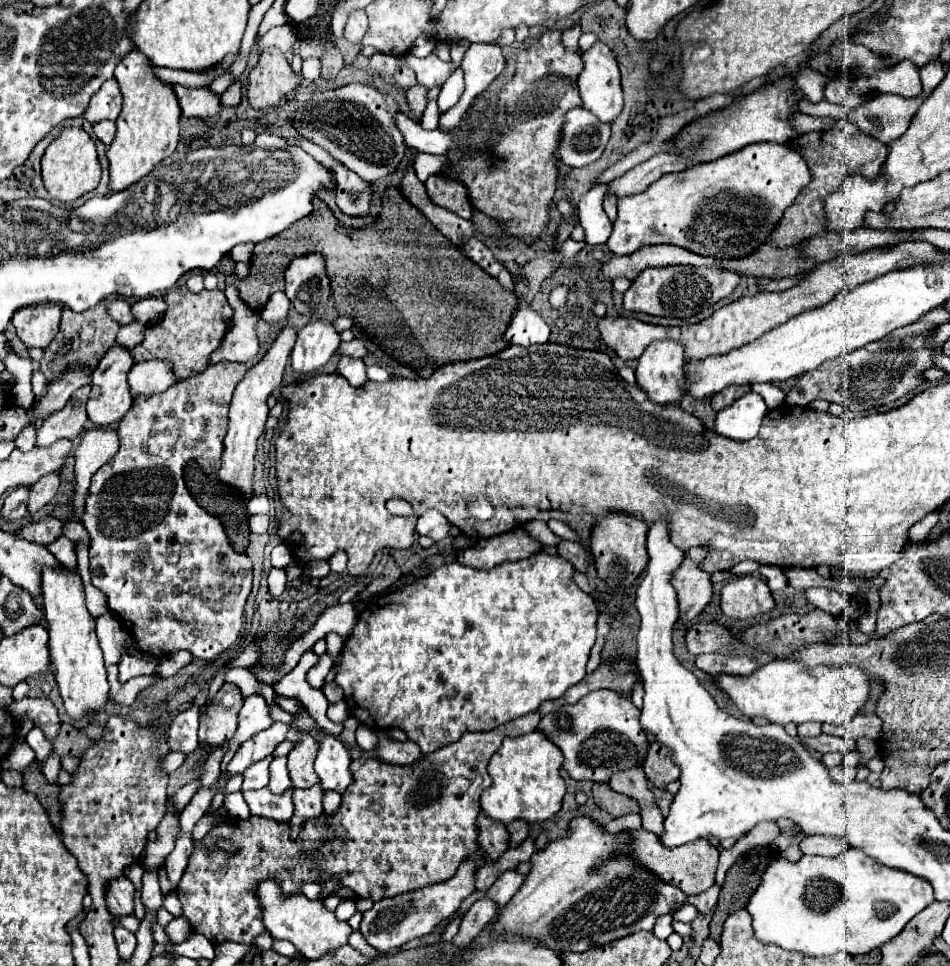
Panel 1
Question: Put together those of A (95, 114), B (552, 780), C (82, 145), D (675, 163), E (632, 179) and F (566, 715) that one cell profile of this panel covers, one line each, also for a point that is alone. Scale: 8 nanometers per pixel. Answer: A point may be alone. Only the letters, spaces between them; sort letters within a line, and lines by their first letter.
A
B
C
D E
F

